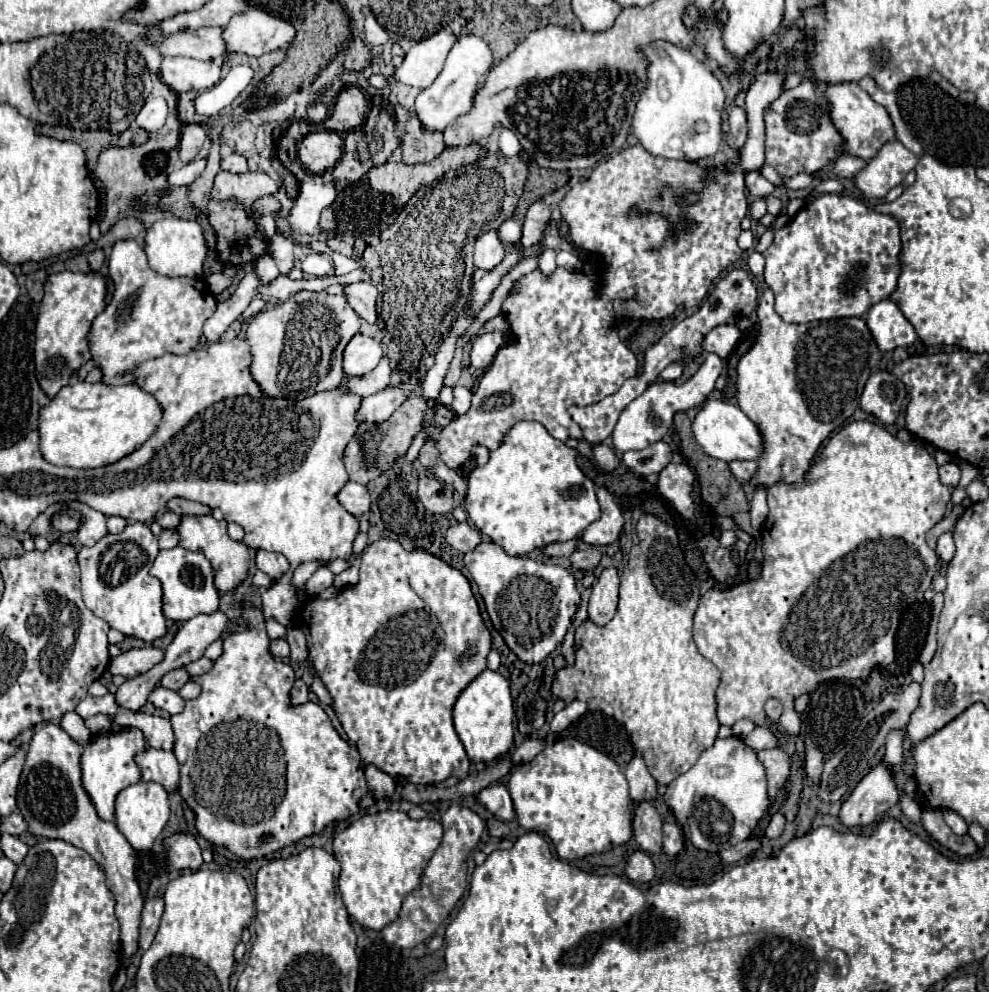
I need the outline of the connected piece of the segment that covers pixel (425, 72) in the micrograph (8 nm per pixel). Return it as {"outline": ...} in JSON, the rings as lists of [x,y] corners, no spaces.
{"outline":[[[438,31],[432,37],[418,41],[406,53],[402,67],[396,71],[396,79],[416,89],[430,87],[442,71],[446,55],[454,43],[456,37],[448,31]]]}

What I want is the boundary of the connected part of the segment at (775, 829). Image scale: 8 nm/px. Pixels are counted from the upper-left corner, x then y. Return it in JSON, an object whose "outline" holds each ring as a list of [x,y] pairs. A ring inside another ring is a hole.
{"outline":[[[780,811],[774,813],[772,819],[770,819],[770,823],[768,823],[768,827],[766,827],[766,837],[770,837],[770,839],[778,837],[782,833],[782,829],[784,829],[784,823],[786,823],[784,815]]]}

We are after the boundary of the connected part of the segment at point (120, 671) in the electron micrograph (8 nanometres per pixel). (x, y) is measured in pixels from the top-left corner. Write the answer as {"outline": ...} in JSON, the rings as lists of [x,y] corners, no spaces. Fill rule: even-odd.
{"outline":[[[142,647],[142,649],[130,649],[126,653],[120,653],[118,657],[110,659],[108,671],[112,675],[122,675],[126,679],[132,679],[136,675],[146,673],[152,669],[158,661],[162,661],[164,651],[156,647]]]}

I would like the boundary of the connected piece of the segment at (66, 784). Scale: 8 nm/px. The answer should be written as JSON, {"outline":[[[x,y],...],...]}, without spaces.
{"outline":[[[48,723],[34,733],[26,763],[20,775],[16,803],[18,813],[28,823],[28,831],[34,837],[44,839],[62,839],[72,845],[86,849],[106,871],[108,885],[116,897],[116,915],[122,925],[120,945],[124,955],[130,959],[138,951],[138,931],[140,931],[140,913],[144,897],[134,879],[136,855],[126,837],[116,829],[114,821],[102,821],[94,809],[94,803],[86,789],[82,787],[80,777],[80,755],[84,745],[74,741],[60,725]]]}

